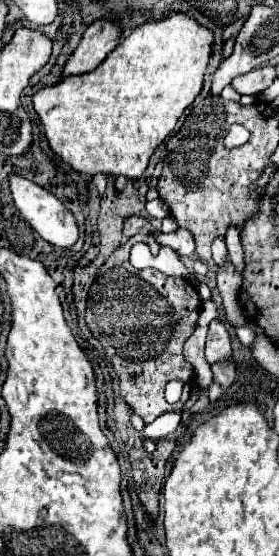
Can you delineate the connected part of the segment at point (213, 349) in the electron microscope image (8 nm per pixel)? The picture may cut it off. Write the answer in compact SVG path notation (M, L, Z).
M216 318L210 322L208 336L206 336L206 360L212 364L212 362L218 362L218 360L224 360L230 356L232 356L230 336L228 336L224 324Z

